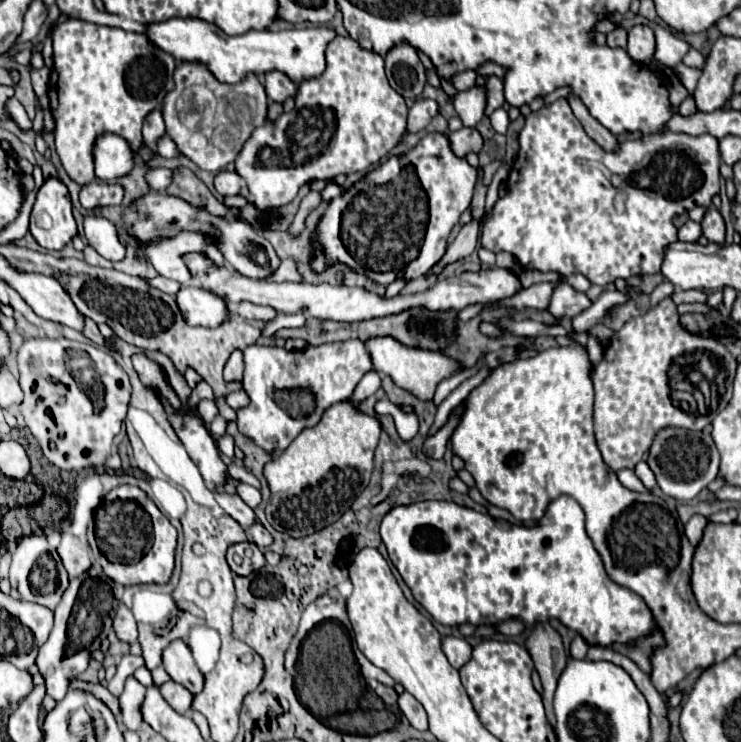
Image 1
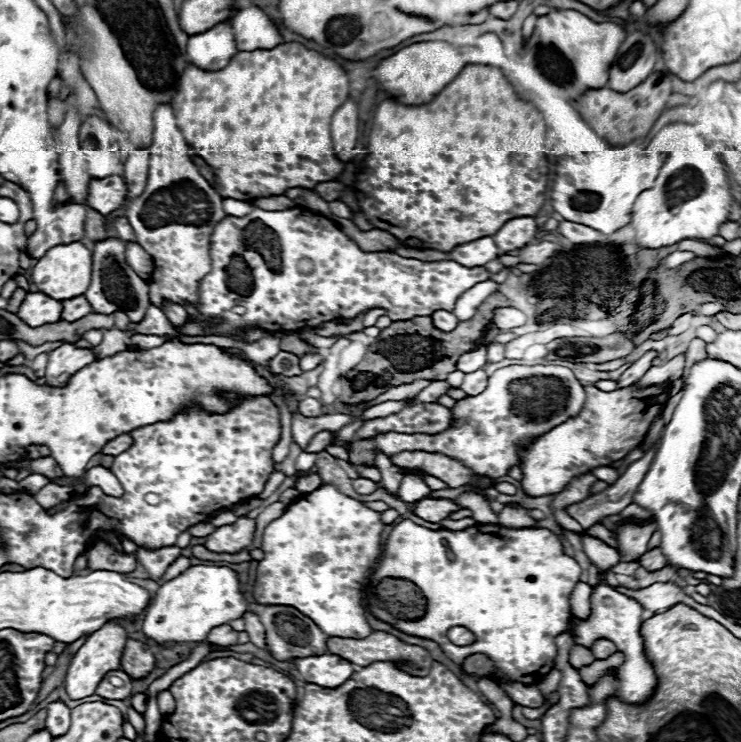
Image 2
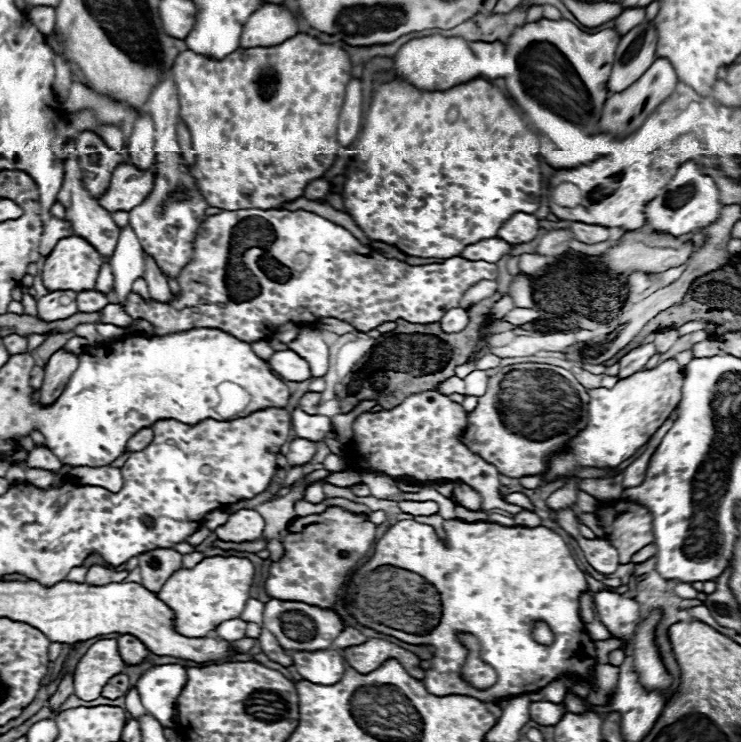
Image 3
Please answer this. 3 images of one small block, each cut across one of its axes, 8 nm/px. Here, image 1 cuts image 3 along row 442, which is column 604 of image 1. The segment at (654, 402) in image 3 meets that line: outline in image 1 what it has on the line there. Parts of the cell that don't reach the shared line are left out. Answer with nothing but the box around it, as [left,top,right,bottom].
[380,496,656,646]

